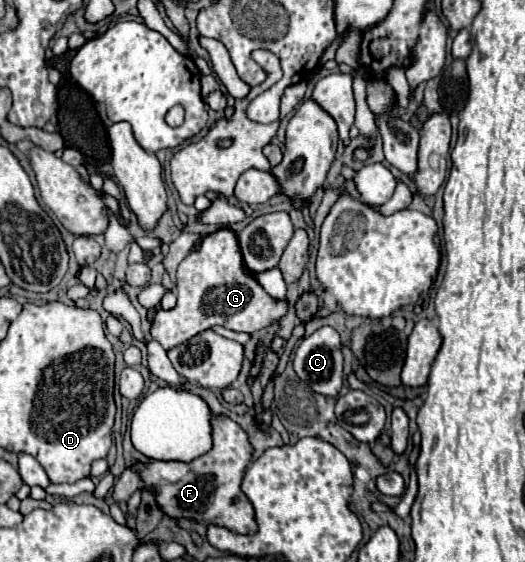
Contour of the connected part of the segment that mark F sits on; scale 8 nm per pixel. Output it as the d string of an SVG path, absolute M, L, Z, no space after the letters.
M212 417L214 447L194 463L158 463L150 461L138 475L156 491L158 505L170 517L188 517L202 523L224 525L234 533L254 533L254 511L250 501L240 491L240 481L246 465L250 463L250 443L246 433L228 417Z

